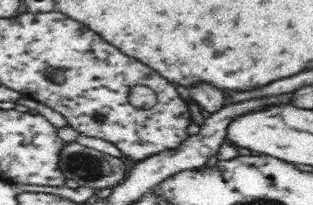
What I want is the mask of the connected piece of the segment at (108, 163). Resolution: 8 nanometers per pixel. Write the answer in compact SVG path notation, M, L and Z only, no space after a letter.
M68 142L60 150L59 168L66 179L74 179L80 187L106 189L117 186L125 178L124 161L77 142Z

